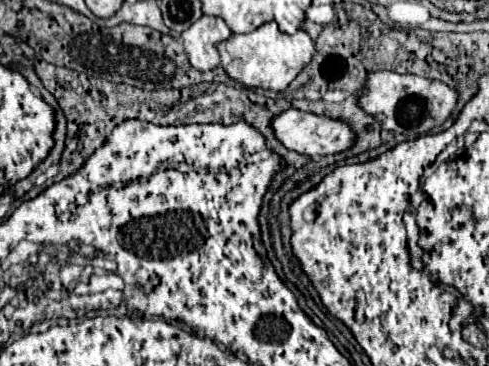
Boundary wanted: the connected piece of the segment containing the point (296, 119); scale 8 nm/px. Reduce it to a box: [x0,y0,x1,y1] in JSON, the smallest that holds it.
[271,109,353,157]

